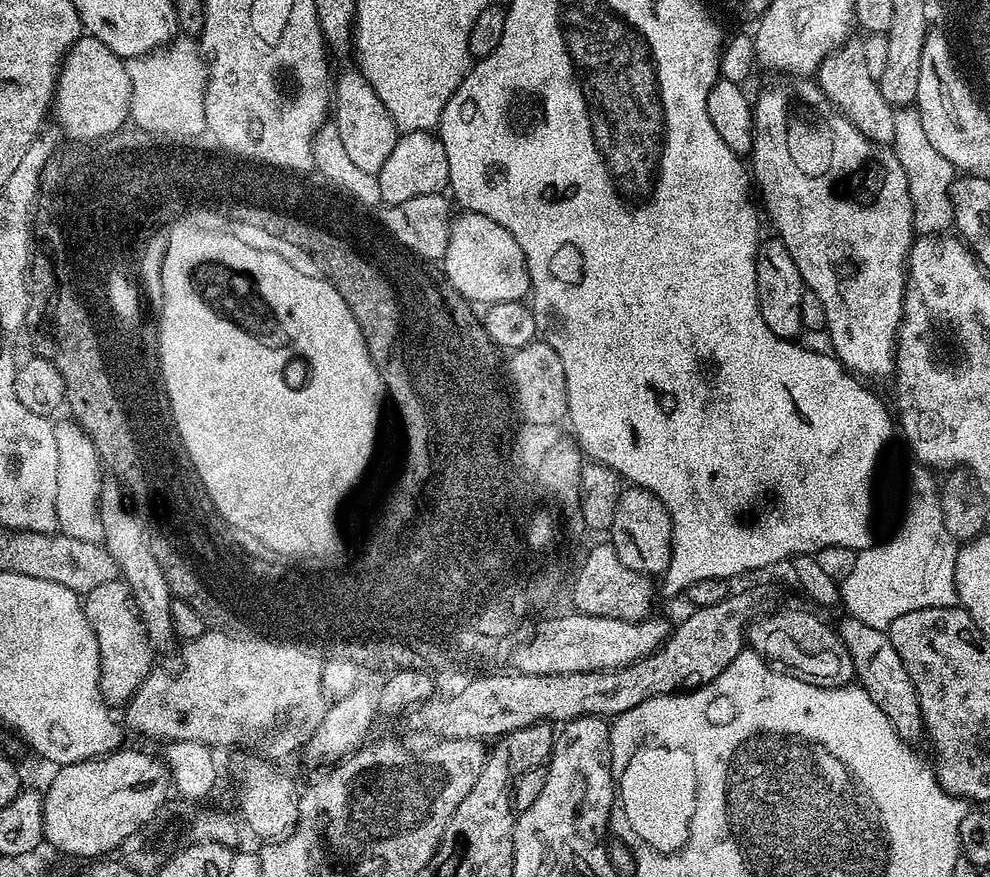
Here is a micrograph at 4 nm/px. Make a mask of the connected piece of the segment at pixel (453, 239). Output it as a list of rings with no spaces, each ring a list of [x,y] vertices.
[[[467,210],[459,213],[449,225],[442,274],[459,297],[481,306],[525,299],[531,291],[525,255],[514,236],[485,215]]]

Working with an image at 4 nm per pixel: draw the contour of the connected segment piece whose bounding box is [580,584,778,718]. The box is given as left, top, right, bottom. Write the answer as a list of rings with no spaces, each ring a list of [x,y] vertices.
[[[760,584],[752,586],[749,590],[729,593],[722,602],[714,602],[714,606],[695,609],[680,625],[673,627],[669,631],[667,639],[655,652],[649,656],[644,656],[640,660],[635,660],[627,668],[614,668],[607,672],[594,672],[594,708],[584,708],[580,710],[584,716],[603,716],[605,718],[615,718],[623,712],[638,706],[644,700],[653,699],[656,696],[668,693],[679,693],[681,690],[697,689],[701,685],[710,683],[726,666],[730,664],[744,650],[746,642],[747,627],[763,614],[769,613],[774,607],[774,601],[778,598],[777,590],[768,585]]]

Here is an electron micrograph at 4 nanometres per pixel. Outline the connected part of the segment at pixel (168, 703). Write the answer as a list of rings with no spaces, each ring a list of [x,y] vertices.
[[[207,631],[200,637],[187,641],[183,646],[185,648],[180,652],[180,665],[174,670],[160,668],[160,666],[153,667],[142,682],[140,689],[133,694],[132,699],[123,709],[123,712],[125,711],[123,723],[125,725],[128,723],[134,731],[141,732],[142,735],[149,736],[152,740],[164,740],[163,742],[177,740],[178,742],[198,742],[209,746],[221,744],[224,748],[237,744],[238,747],[248,748],[244,750],[251,750],[269,761],[280,762],[276,760],[290,755],[291,752],[299,753],[305,747],[300,740],[307,744],[323,723],[324,716],[330,707],[330,700],[324,693],[322,669],[316,667],[316,660],[312,660],[312,656],[308,656],[308,652],[300,652],[300,648],[272,648],[272,644],[244,644],[244,640],[228,640],[228,636],[210,636]]]

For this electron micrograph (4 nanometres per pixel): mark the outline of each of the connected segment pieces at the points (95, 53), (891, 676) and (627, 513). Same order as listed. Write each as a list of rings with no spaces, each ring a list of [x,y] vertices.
[[[87,34],[64,53],[64,62],[58,69],[54,97],[55,123],[65,137],[72,140],[100,142],[128,118],[131,98],[130,76],[127,63],[114,54],[98,38]]]
[[[844,618],[844,621],[838,624],[838,633],[846,650],[850,650],[859,687],[866,689],[870,698],[874,698],[878,710],[882,710],[882,714],[890,718],[900,739],[905,740],[907,744],[915,745],[916,739],[919,736],[921,739],[925,735],[924,720],[920,717],[918,690],[910,674],[906,674],[906,666],[902,666],[902,658],[898,658],[898,650],[894,650],[894,642],[890,642],[887,631],[866,626],[866,622]]]
[[[628,486],[617,498],[610,527],[611,547],[616,550],[616,557],[630,570],[649,578],[659,577],[668,568],[672,553],[672,519],[662,506],[662,502],[653,492],[645,488]]]

